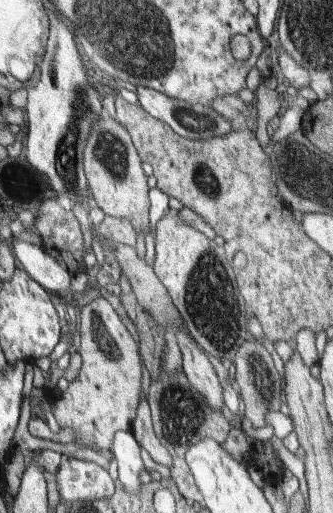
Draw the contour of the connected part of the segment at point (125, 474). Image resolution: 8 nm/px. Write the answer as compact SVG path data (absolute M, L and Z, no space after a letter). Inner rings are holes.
M118 430L118 432L116 432L112 440L110 453L118 462L117 481L124 484L128 492L132 493L137 493L142 484L138 478L139 473L144 469L144 463L142 463L140 452L142 452L142 447L138 444L132 430Z

